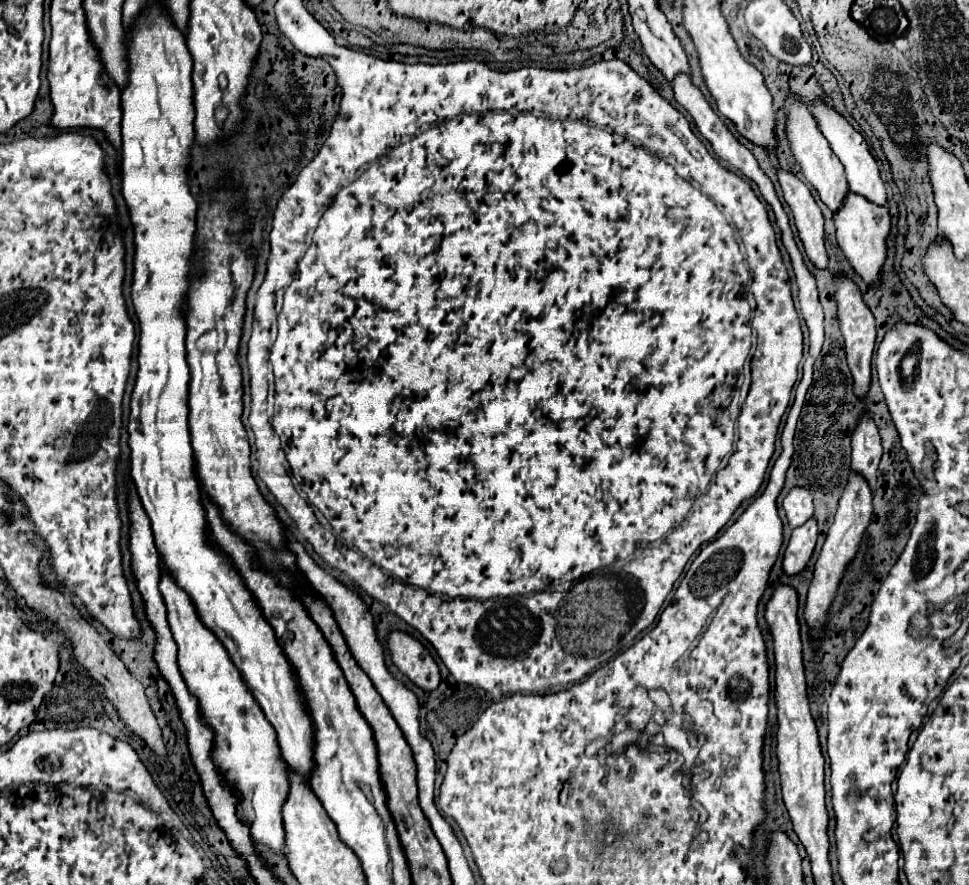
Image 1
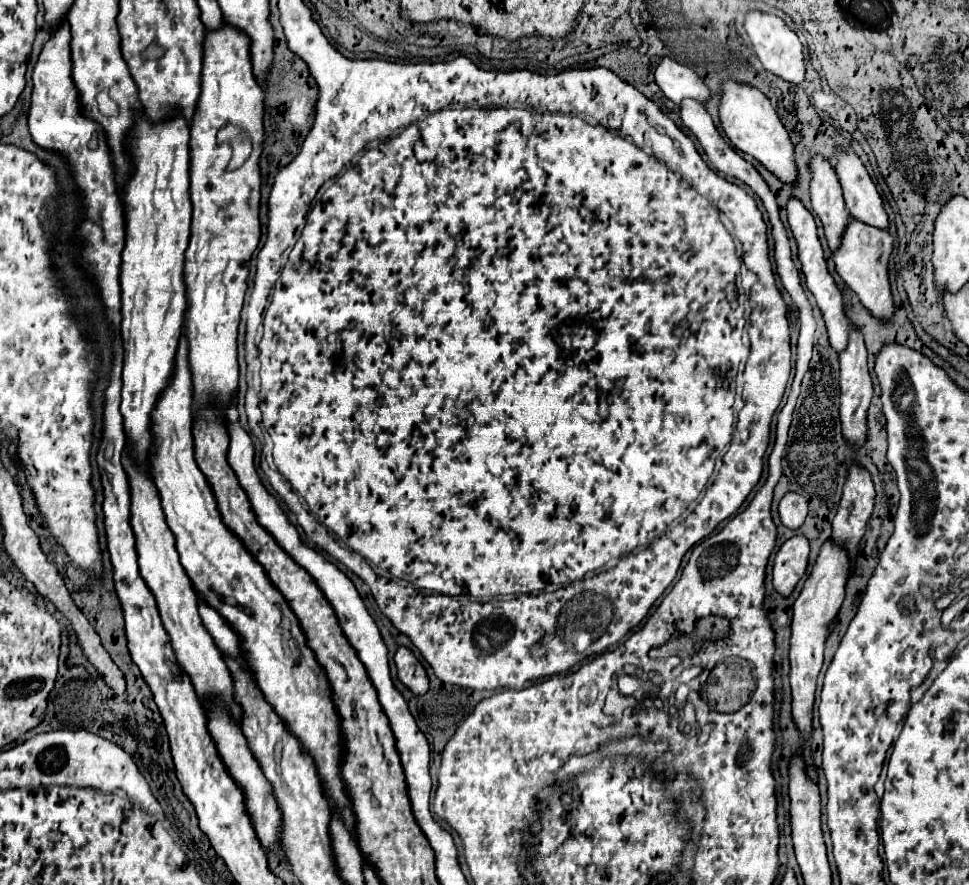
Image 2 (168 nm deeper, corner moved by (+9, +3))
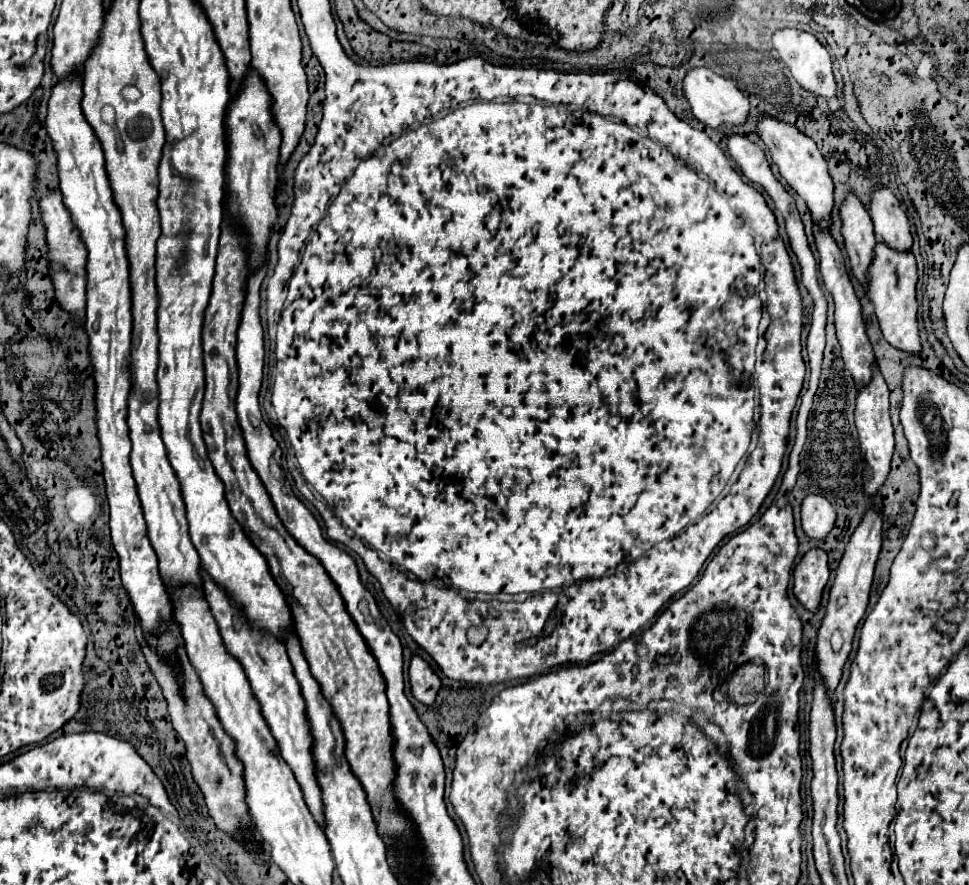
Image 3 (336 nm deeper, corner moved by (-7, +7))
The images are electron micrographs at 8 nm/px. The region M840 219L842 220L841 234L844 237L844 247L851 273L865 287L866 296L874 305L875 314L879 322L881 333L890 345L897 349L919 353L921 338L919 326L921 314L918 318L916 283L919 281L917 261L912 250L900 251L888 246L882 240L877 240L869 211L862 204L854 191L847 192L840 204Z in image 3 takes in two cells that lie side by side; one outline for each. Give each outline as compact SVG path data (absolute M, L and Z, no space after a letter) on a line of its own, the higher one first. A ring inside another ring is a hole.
M854 191L847 192L844 201L840 204L840 219L842 220L841 234L844 237L844 247L851 273L865 286L866 271L873 257L874 245L877 238L869 211L862 204Z
M877 240L873 249L873 257L866 271L865 283L866 296L874 305L875 314L879 322L881 333L890 345L897 349L919 353L921 350L921 338L919 326L921 314L918 318L918 305L916 283L919 281L917 261L912 250L900 251L888 246L882 240Z

